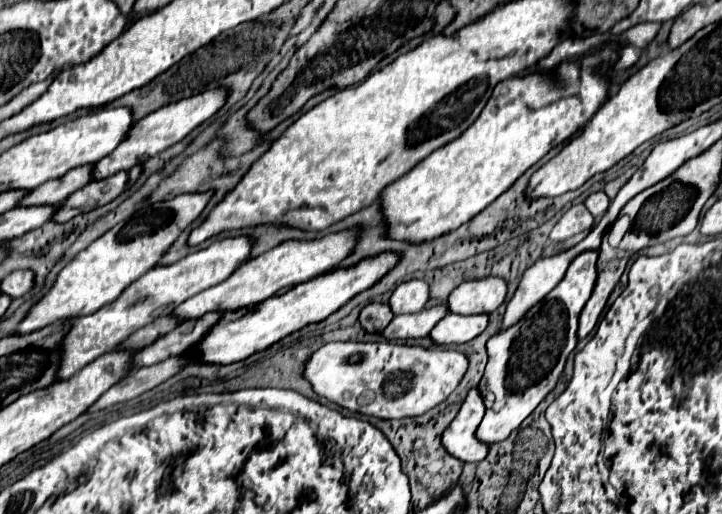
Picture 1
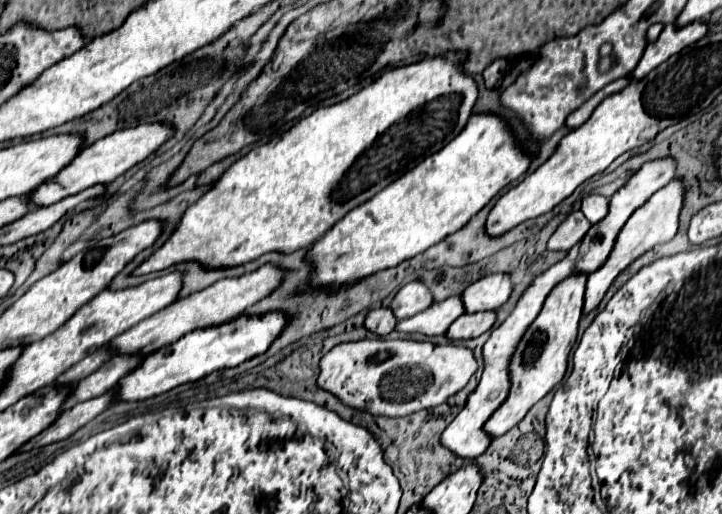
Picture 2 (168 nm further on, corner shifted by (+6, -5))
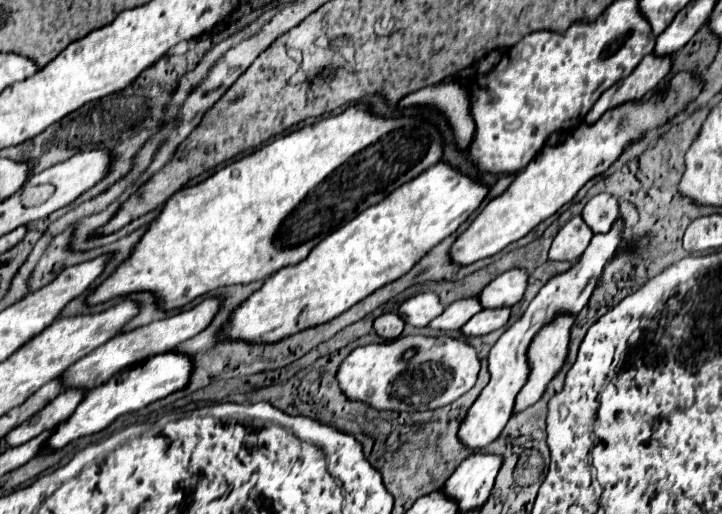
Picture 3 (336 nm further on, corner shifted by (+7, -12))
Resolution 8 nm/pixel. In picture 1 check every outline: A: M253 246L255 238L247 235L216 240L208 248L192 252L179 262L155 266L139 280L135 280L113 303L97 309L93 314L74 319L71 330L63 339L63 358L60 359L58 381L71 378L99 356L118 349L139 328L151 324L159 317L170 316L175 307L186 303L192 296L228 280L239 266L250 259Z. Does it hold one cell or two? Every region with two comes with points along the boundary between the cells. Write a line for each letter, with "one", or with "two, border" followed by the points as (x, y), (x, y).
A: one

